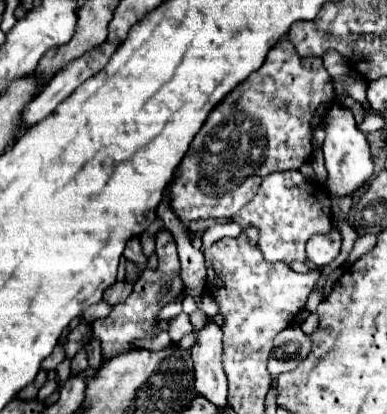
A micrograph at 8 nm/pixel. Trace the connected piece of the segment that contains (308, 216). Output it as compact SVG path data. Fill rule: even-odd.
M283 171L263 179L257 197L253 197L243 211L235 217L241 227L255 225L259 229L259 249L269 263L275 261L305 261L305 243L313 233L327 233L331 227L331 209L329 209L329 191L323 193L315 189L299 171ZM279 201L285 201L285 209L279 209Z

